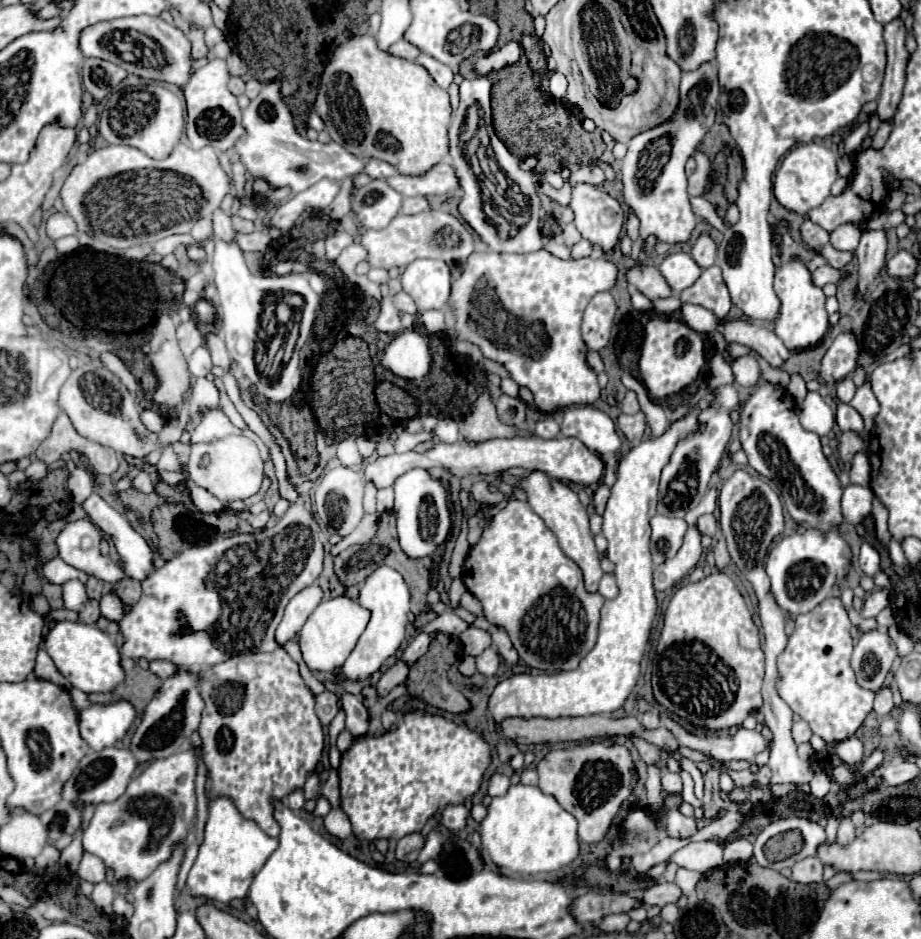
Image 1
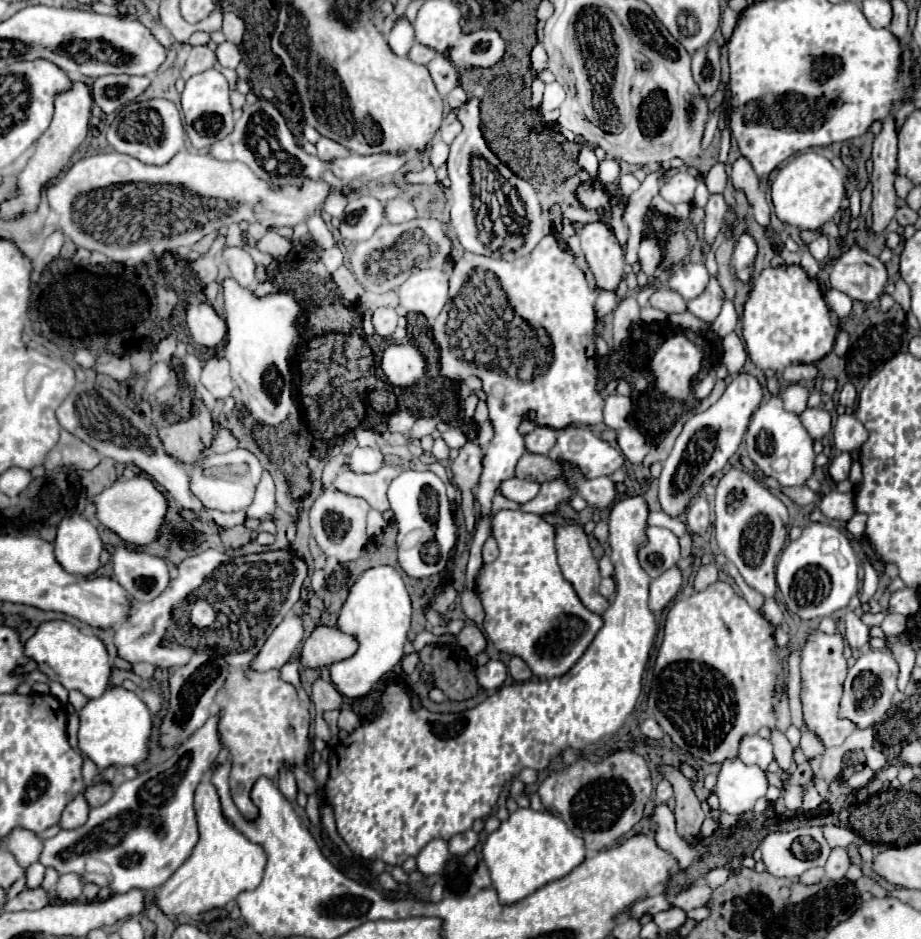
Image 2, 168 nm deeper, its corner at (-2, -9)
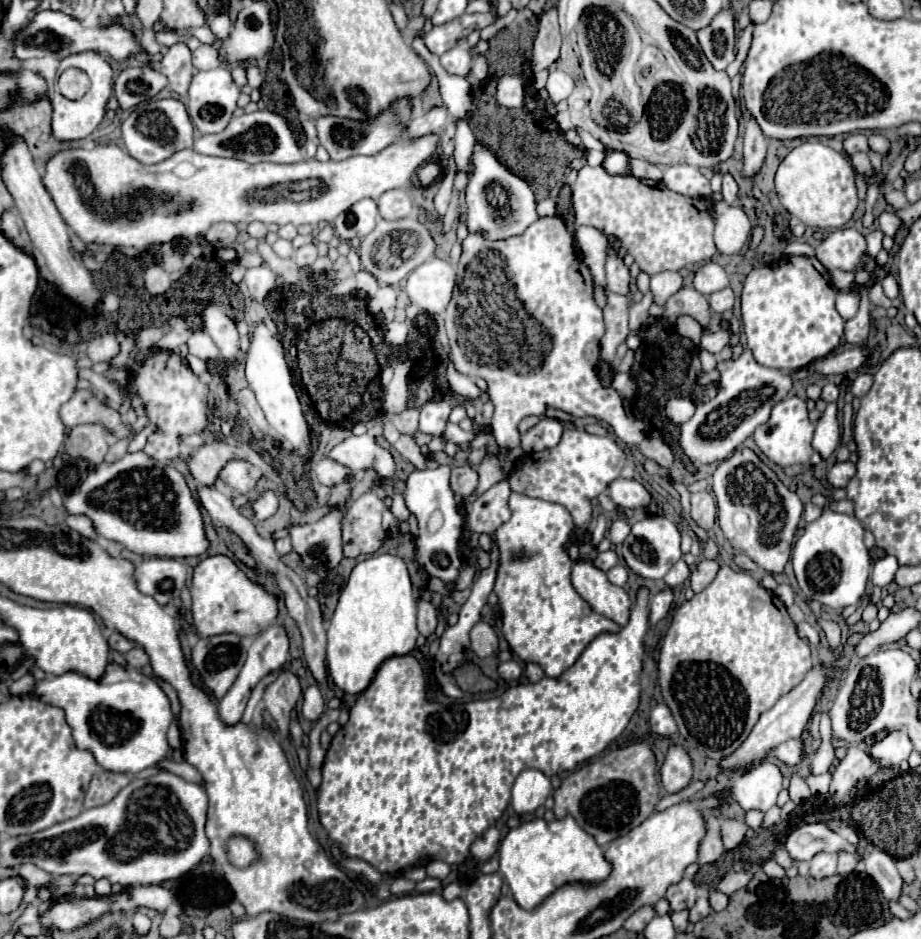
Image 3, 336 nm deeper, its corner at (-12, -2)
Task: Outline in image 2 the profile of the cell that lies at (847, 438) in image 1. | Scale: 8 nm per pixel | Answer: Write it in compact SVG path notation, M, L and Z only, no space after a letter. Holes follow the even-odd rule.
M847 452L837 454L829 466L829 476L833 478L833 482L841 482L849 476L849 468L851 468L851 456Z

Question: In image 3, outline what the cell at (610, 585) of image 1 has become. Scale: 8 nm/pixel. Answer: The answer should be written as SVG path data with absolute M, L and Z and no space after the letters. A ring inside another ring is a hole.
M617 565L617 567L613 567L613 569L607 571L607 577L609 577L609 581L611 581L613 585L623 587L623 585L627 583L627 569L625 569L623 565Z

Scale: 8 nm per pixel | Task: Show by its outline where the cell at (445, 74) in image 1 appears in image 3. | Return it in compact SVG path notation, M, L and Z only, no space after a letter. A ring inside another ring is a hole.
M457 45L441 55L441 65L449 75L461 75L467 77L471 71L471 55L469 49L463 45Z

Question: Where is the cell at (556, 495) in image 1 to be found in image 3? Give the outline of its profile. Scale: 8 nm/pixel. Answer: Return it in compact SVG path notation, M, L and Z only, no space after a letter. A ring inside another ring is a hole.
M579 557L571 569L571 581L577 593L593 607L593 611L625 625L629 619L631 599L623 587L609 583L605 571L593 565L593 559Z

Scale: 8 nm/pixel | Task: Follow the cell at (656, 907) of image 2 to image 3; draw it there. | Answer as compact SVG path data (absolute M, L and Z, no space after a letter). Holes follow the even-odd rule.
M681 879L673 887L667 889L667 901L671 905L671 911L681 911L681 909L691 909L697 899L695 883L691 879Z

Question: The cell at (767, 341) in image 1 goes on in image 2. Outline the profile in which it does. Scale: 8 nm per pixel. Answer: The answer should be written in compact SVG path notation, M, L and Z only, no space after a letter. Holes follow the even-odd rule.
M793 364L789 368L785 368L783 378L787 382L809 382L813 378L817 378L819 370L815 364Z

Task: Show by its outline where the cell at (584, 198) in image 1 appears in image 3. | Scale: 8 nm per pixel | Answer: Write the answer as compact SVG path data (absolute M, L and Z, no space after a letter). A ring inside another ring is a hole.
M611 245L607 247L607 261L605 261L605 273L607 273L607 289L619 295L629 295L629 267L619 257L617 249Z

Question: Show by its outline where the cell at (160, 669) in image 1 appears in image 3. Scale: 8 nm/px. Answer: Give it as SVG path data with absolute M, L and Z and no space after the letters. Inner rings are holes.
M135 647L135 649L133 649L133 651L129 651L125 657L127 657L129 667L143 669L143 667L147 667L147 665L149 665L149 657L147 657L147 653L145 653L141 647Z

